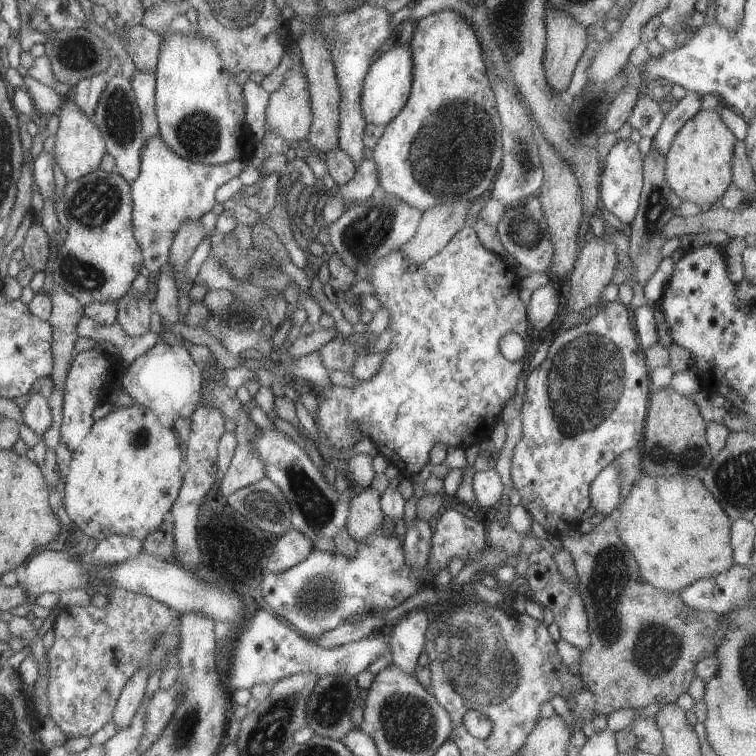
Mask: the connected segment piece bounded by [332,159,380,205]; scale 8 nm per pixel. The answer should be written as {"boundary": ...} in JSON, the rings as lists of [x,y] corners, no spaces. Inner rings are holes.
{"boundary":[[[364,160],[357,167],[354,178],[347,184],[335,185],[332,192],[336,190],[342,198],[345,205],[351,205],[355,202],[362,202],[370,198],[370,196],[380,187],[378,184],[378,170],[374,160]]]}

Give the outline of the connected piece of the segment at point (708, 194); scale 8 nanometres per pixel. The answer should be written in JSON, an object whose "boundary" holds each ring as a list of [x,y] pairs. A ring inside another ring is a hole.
{"boundary":[[[719,107],[702,110],[679,130],[666,156],[666,180],[678,198],[698,204],[715,205],[733,184],[734,144],[736,136],[722,121]]]}

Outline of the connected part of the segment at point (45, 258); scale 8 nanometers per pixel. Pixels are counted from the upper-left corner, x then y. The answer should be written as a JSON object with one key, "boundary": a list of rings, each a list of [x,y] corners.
{"boundary":[[[35,222],[30,226],[28,234],[22,246],[24,252],[24,260],[28,263],[29,268],[34,268],[36,273],[48,269],[50,246],[49,235],[43,226]]]}

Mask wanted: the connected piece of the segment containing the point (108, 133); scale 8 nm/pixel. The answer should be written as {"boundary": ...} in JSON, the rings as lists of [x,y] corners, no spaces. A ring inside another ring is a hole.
{"boundary":[[[121,74],[109,77],[108,84],[100,96],[93,120],[98,130],[102,132],[102,138],[106,142],[106,151],[116,160],[117,174],[128,183],[134,182],[140,174],[141,150],[145,140],[142,134],[141,111],[136,101],[134,88],[128,78]]]}

